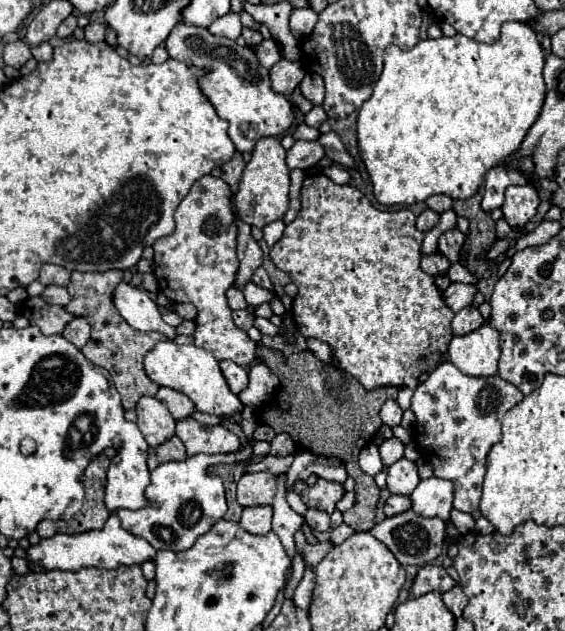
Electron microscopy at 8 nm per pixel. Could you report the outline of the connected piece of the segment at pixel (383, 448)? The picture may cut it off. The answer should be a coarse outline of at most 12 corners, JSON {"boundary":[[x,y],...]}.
{"boundary":[[389,438],[379,446],[385,466],[403,458],[405,444]]}

